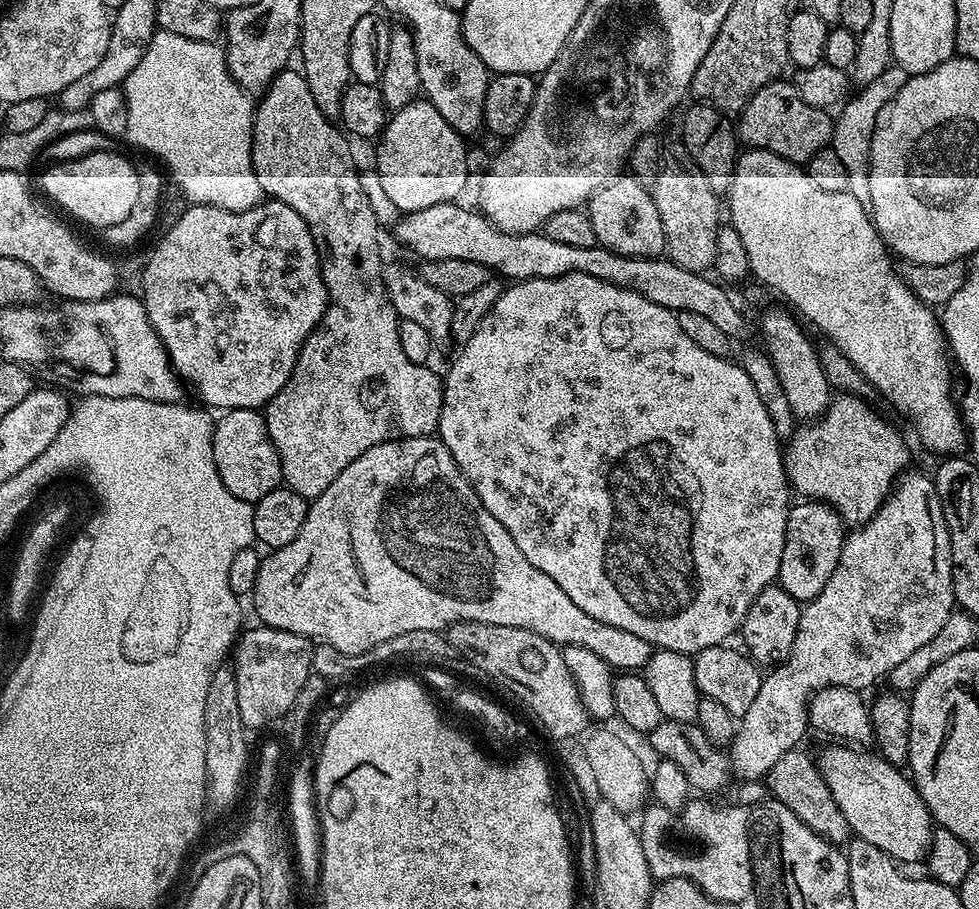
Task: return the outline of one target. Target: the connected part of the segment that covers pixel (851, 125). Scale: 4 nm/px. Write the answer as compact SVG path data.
M890 66L885 72L878 74L878 78L874 78L874 82L863 85L860 90L861 93L856 97L853 95L839 109L839 111L841 110L840 117L838 115L835 117L832 126L830 147L838 154L838 158L842 158L842 163L846 166L846 174L850 174L850 186L847 192L854 198L858 198L858 202L862 202L862 206L867 209L871 209L872 206L870 202L870 178L868 177L868 155L872 149L872 135L876 129L878 114L882 114L882 106L891 102L894 94L898 94L898 90L902 90L902 86L906 86L908 78L909 74L906 70Z

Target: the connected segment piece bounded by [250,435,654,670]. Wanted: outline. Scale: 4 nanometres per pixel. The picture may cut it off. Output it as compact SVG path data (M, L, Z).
M435 435L415 436L379 444L366 450L366 454L354 458L354 462L350 462L350 466L346 466L346 470L342 470L342 474L338 474L338 478L334 478L334 482L330 482L330 486L326 486L326 490L322 490L322 494L309 503L306 522L302 522L298 538L294 538L294 542L286 542L286 546L271 549L267 555L261 559L256 585L250 597L251 603L256 603L256 616L260 619L257 621L269 628L302 634L313 642L330 644L332 650L342 656L357 656L368 652L374 646L406 634L407 631L426 630L436 634L440 632L439 628L444 630L451 625L465 622L514 626L518 630L530 630L557 646L585 647L598 654L613 670L643 670L654 651L653 644L646 642L646 638L638 638L638 634L630 634L630 630L618 630L618 626L606 626L606 622L598 622L598 618L590 618L590 614L578 610L578 606L570 602L566 590L562 590L562 586L558 586L554 578L530 566L530 562L526 562L526 554L518 550L514 538L510 538L502 522L498 522L498 518L494 518L494 514L484 508L478 494L472 491L468 480L454 462L450 450Z

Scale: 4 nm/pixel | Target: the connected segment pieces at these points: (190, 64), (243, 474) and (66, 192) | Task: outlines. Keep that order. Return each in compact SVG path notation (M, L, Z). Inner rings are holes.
M157 30L152 35L150 46L146 54L142 54L142 62L134 66L134 70L124 80L122 91L128 103L127 139L132 139L140 148L153 152L166 167L172 171L171 179L178 185L188 202L192 204L209 204L218 206L222 210L241 212L250 210L255 204L261 203L262 193L258 186L258 178L252 169L252 121L254 119L254 100L249 93L238 86L236 79L228 72L228 63L224 57L224 49L219 43L207 40L198 42L192 38L182 38L180 34L170 34Z
M229 408L212 430L214 466L230 494L255 502L281 487L280 455L268 433L263 415L254 408Z
M92 152L46 169L40 184L58 207L65 208L74 219L101 230L122 222L130 214L137 202L139 176L137 166L126 157L116 152Z

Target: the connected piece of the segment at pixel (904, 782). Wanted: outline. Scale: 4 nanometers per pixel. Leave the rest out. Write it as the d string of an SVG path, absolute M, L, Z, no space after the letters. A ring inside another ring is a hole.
M844 742L829 744L818 756L820 773L826 786L830 786L830 794L834 794L834 802L838 802L838 810L842 810L842 818L846 818L849 829L901 865L923 861L932 845L934 821L915 783L879 754L871 756L868 750Z

